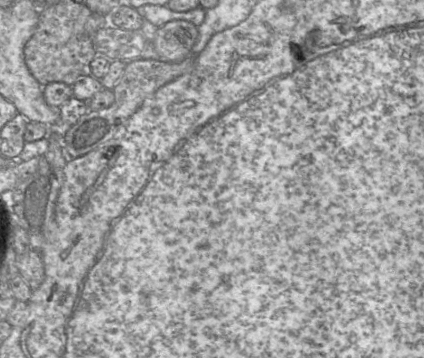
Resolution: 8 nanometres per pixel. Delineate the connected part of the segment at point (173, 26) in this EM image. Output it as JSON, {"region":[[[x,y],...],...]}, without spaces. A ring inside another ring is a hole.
{"region":[[[172,20],[159,27],[152,46],[161,62],[181,62],[191,55],[198,38],[197,27],[189,21]]]}

